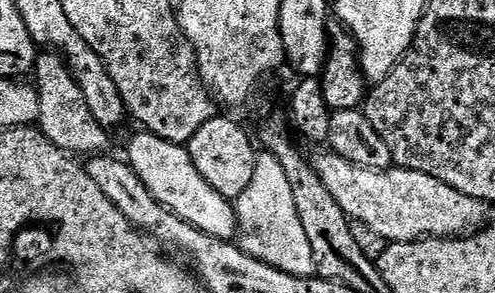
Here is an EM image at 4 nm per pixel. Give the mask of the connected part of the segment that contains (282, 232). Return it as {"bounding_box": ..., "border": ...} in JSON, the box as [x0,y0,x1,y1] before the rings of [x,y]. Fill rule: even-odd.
{"bounding_box":[235,152,314,277],"border":[[[269,152],[258,154],[251,185],[247,185],[247,189],[243,189],[241,196],[236,199],[235,210],[242,251],[283,273],[306,277],[314,274],[311,245],[307,245],[307,233],[303,233],[299,213],[295,213],[291,185],[283,167]]]}

